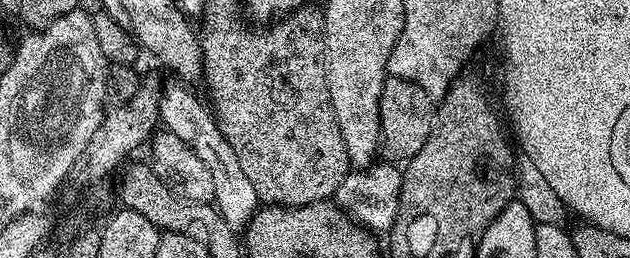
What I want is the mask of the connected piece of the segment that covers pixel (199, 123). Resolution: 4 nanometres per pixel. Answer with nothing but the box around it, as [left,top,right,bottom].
[159,93,259,231]

